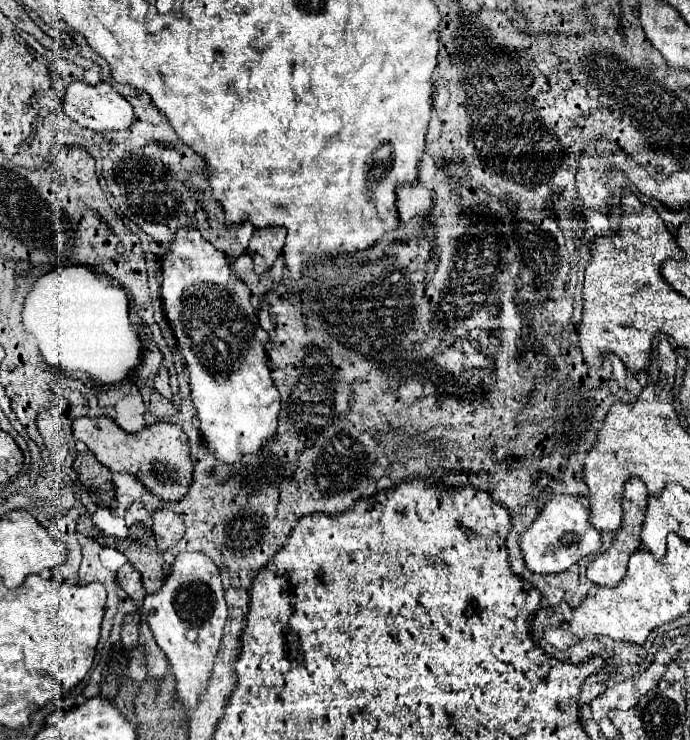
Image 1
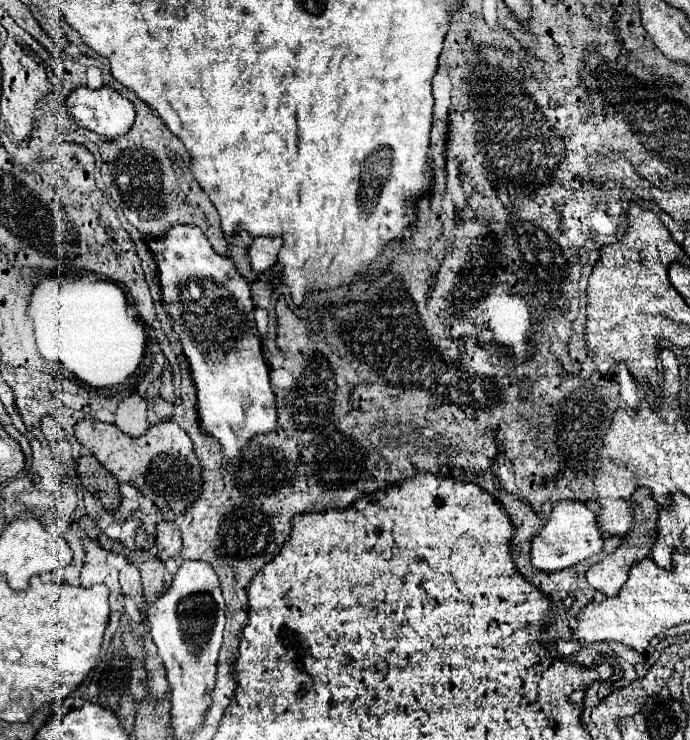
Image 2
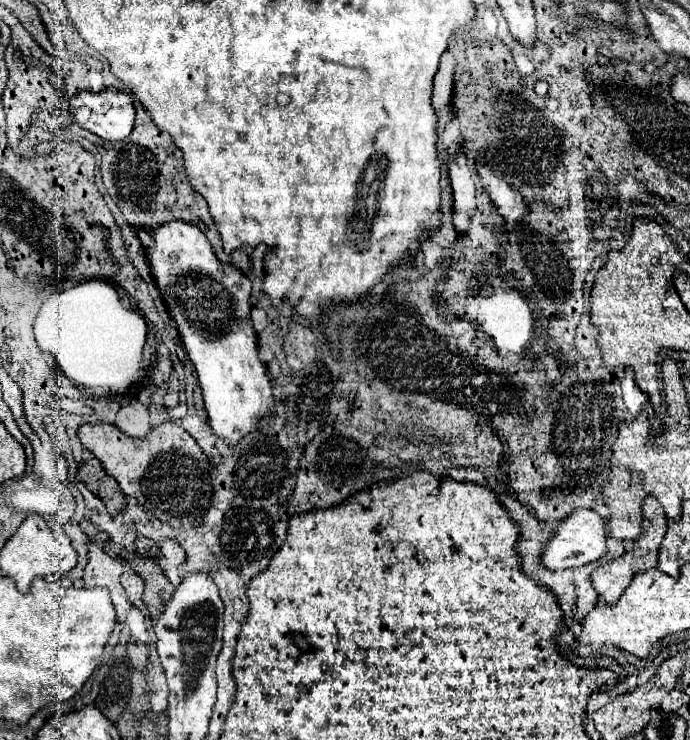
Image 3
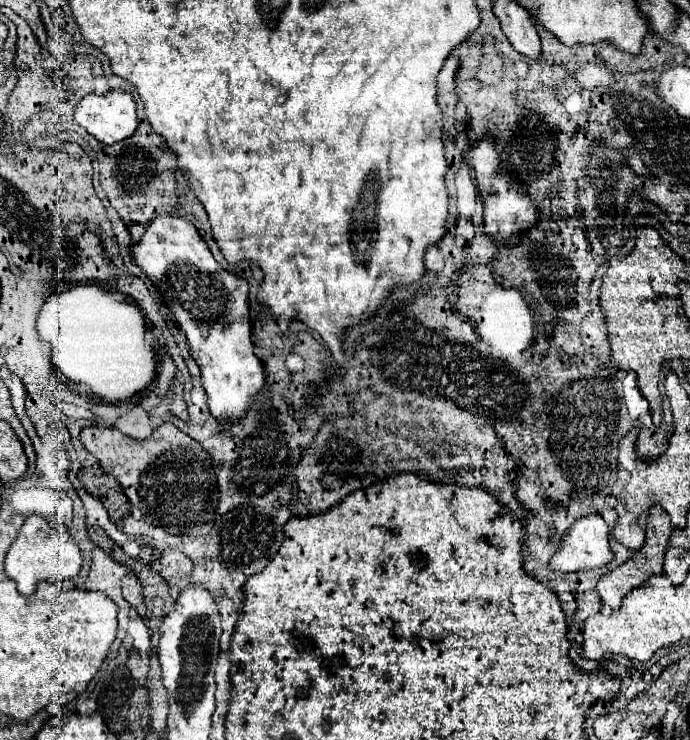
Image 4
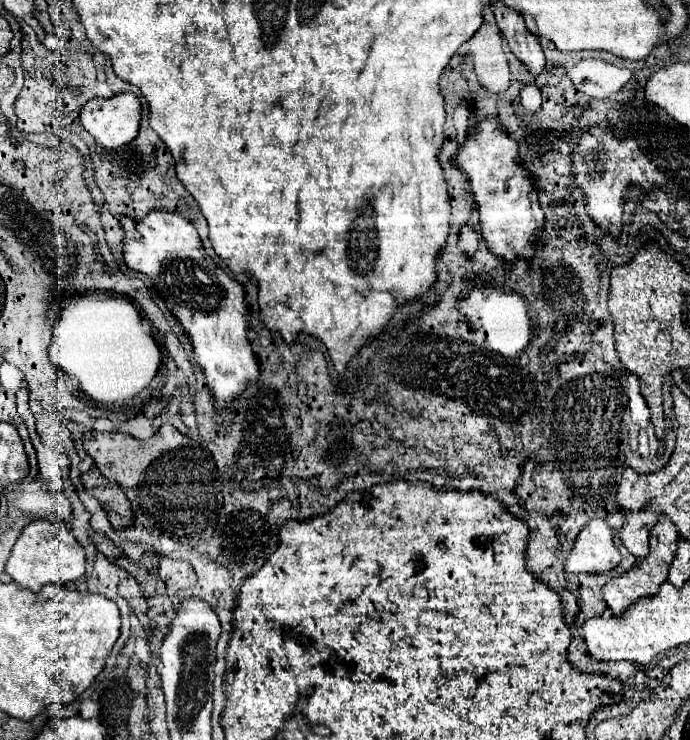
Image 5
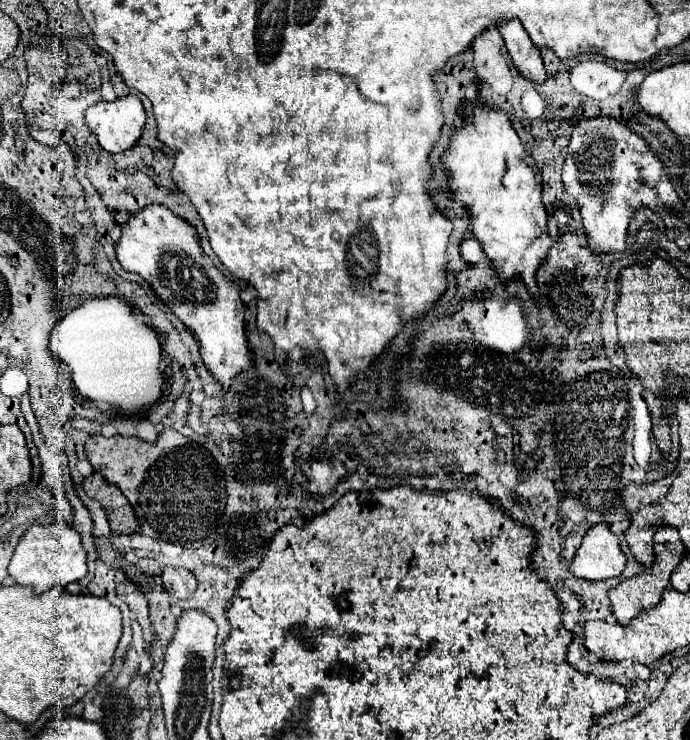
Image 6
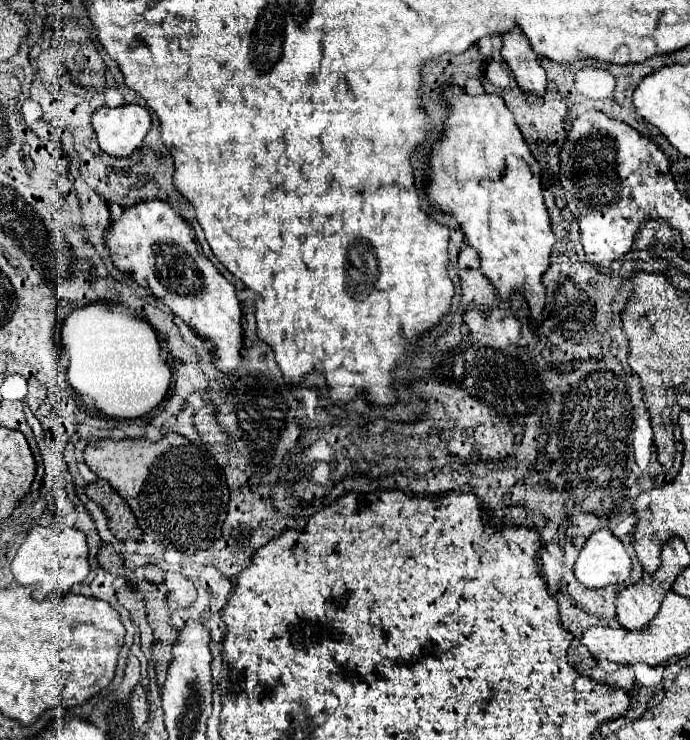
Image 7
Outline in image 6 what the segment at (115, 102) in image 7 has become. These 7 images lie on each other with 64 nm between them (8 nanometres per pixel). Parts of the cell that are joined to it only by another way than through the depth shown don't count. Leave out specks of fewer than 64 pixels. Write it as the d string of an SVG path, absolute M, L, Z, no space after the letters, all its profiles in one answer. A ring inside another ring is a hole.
M122 78L122 82L118 82L118 84L100 84L100 92L102 96L102 100L104 101L113 101L115 100L118 96L116 95L116 90L120 92L122 88L129 88L131 90L136 89L136 88L130 88L130 86L126 86L126 82L124 82L124 78ZM124 84L124 86L122 86Z

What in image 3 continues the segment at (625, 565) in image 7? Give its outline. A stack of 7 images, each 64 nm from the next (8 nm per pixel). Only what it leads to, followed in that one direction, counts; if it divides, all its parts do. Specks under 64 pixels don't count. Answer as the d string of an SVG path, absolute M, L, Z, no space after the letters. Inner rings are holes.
M576 510L566 520L560 522L556 536L548 540L548 544L542 550L540 564L548 570L566 570L566 568L578 568L588 562L596 562L606 554L606 520L600 518L594 510Z

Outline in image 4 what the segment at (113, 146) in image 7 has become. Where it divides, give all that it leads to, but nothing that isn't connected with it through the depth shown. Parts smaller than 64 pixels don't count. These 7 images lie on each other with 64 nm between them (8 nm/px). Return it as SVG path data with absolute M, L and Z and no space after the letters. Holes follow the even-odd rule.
M114 90L106 96L88 94L76 106L74 118L84 130L106 146L130 138L138 126L134 96L122 90Z

